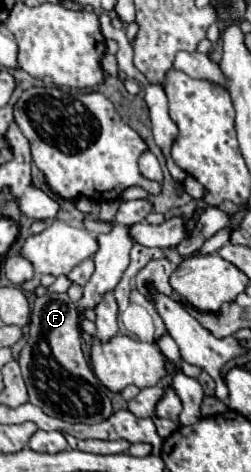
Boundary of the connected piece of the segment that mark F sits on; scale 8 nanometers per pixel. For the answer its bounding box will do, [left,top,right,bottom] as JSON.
[18,293,110,425]

